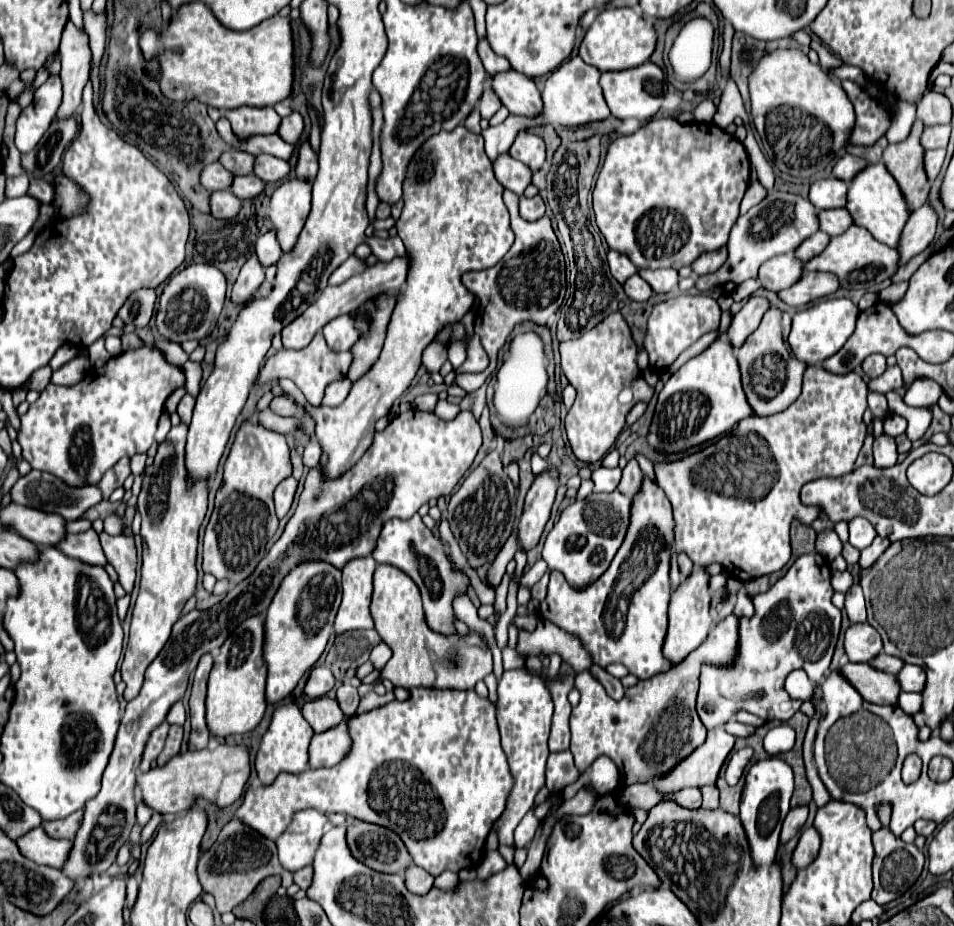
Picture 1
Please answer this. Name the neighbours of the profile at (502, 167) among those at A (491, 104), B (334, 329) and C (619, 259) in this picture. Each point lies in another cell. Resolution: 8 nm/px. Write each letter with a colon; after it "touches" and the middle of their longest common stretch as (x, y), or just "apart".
A: apart
B: apart
C: apart

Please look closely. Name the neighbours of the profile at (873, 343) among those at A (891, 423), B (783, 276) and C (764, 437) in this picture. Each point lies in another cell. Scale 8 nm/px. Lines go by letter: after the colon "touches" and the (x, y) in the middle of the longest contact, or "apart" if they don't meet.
A: apart
B: apart
C: touches (834, 373)

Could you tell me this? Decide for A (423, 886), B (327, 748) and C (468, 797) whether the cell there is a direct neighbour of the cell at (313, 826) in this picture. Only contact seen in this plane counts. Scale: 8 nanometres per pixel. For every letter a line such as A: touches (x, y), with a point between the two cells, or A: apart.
A: apart
B: apart
C: touches (298, 813)

